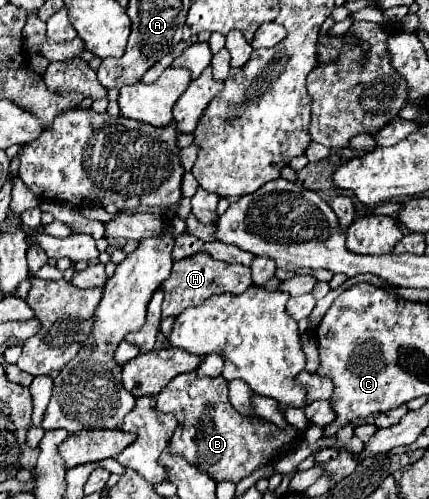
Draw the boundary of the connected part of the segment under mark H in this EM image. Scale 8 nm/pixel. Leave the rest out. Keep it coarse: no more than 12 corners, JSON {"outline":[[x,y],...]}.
{"outline":[[206,253],[176,261],[162,317],[176,317],[212,295],[244,293],[250,267]]}

